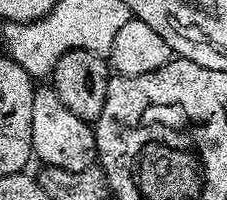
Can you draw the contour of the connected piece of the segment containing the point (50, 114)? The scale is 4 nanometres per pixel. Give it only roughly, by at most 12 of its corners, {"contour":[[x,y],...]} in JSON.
{"contour":[[51,85],[34,89],[32,153],[45,166],[97,165],[96,132]]}

